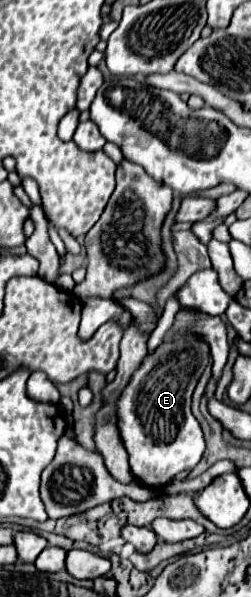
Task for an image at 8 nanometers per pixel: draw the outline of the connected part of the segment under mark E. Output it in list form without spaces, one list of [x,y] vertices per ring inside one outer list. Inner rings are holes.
[[[169,334],[165,336],[163,344],[143,360],[141,368],[133,374],[131,382],[123,390],[123,396],[117,402],[119,430],[123,444],[129,452],[131,470],[135,478],[139,478],[145,486],[161,488],[169,478],[173,478],[183,470],[193,470],[201,460],[201,454],[205,450],[205,440],[199,422],[191,414],[191,394],[207,362],[209,362],[209,346],[205,342],[201,342],[195,336]]]

